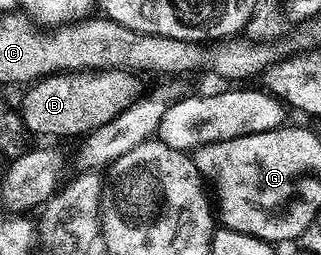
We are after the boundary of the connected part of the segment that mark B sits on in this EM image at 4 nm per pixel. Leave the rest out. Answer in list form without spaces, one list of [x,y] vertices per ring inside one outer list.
[[[68,70],[61,74],[47,74],[35,81],[30,90],[22,98],[20,113],[27,131],[34,134],[55,134],[58,138],[74,138],[85,136],[90,131],[108,124],[120,112],[127,110],[133,102],[144,94],[142,82],[132,70]]]

